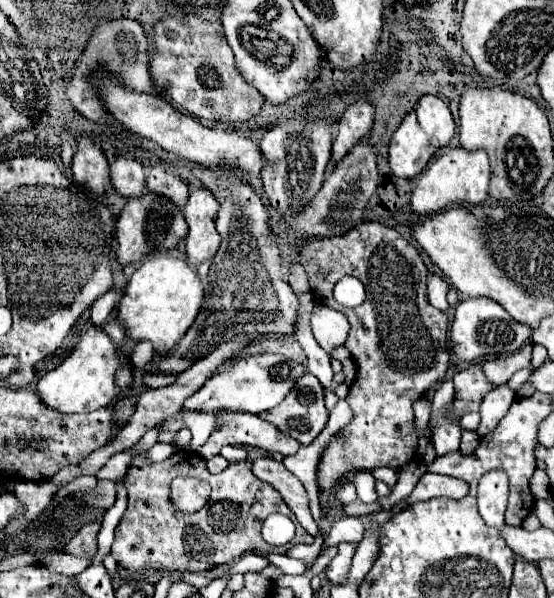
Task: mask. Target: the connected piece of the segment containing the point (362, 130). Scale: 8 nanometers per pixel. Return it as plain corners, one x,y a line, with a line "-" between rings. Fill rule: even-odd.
356,100
350,104
338,124
338,136
334,138
332,146
332,162
336,164
344,154
348,154
364,136
368,136
374,122
374,108
370,102

